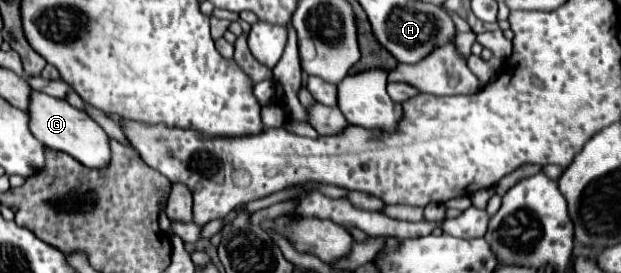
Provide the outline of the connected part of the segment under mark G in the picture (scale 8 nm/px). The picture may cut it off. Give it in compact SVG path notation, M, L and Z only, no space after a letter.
M31 91L33 97L29 99L29 129L33 135L47 147L55 151L65 151L77 161L81 161L85 167L107 167L111 159L109 151L109 137L107 133L85 113L75 107L71 107L65 99L53 99L51 95L45 95L41 91Z

